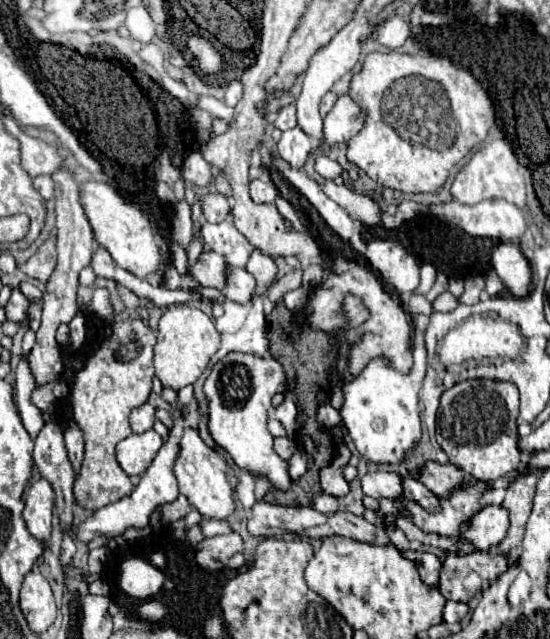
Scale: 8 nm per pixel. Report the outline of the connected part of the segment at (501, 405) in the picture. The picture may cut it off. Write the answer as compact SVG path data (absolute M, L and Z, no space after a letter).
M463 381L447 389L441 397L437 417L437 443L447 453L449 463L477 481L493 483L519 465L517 449L519 391L505 381Z

